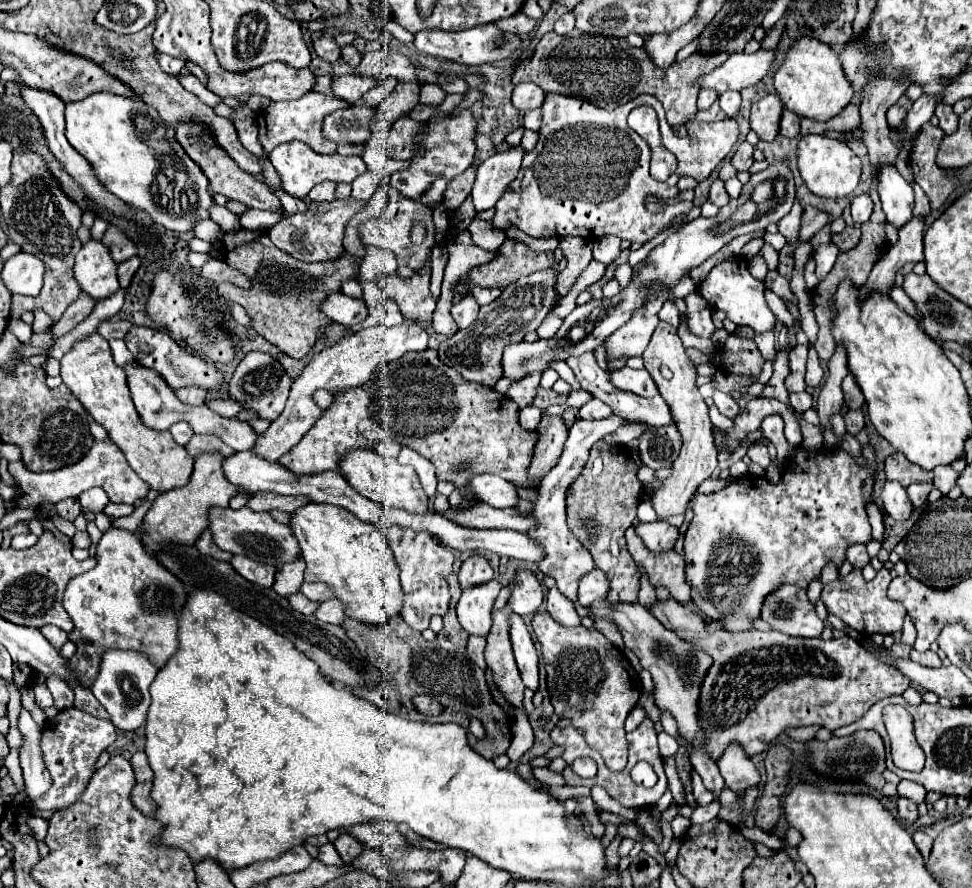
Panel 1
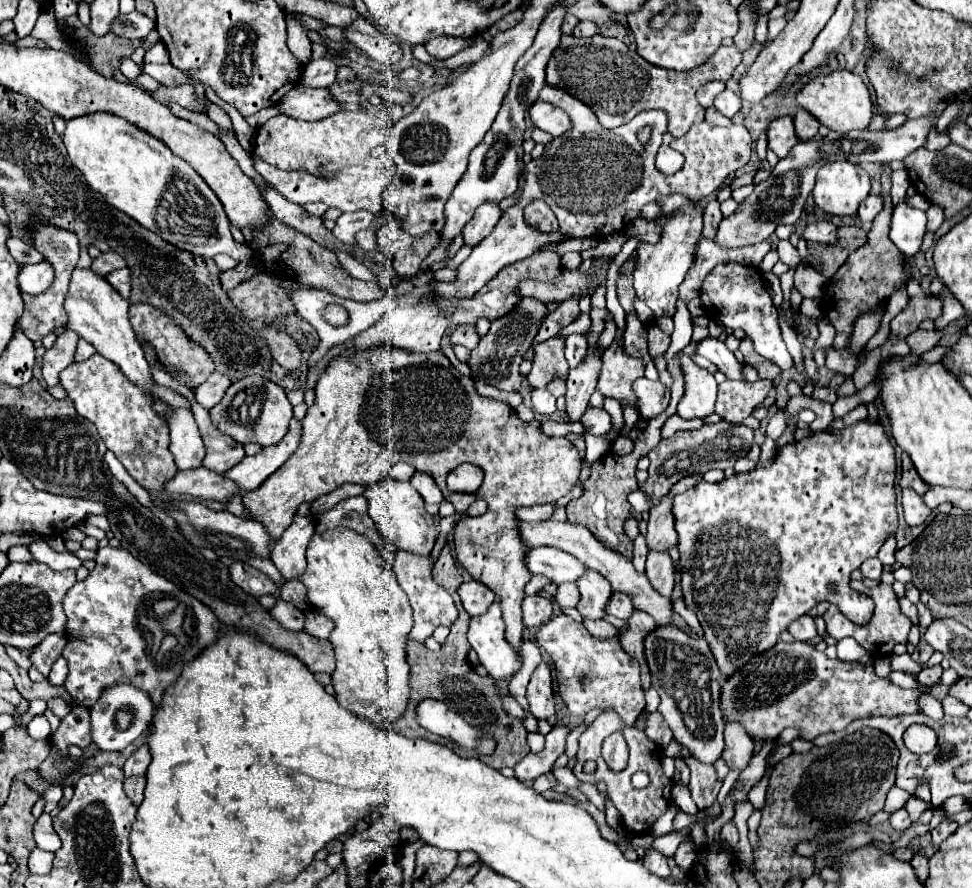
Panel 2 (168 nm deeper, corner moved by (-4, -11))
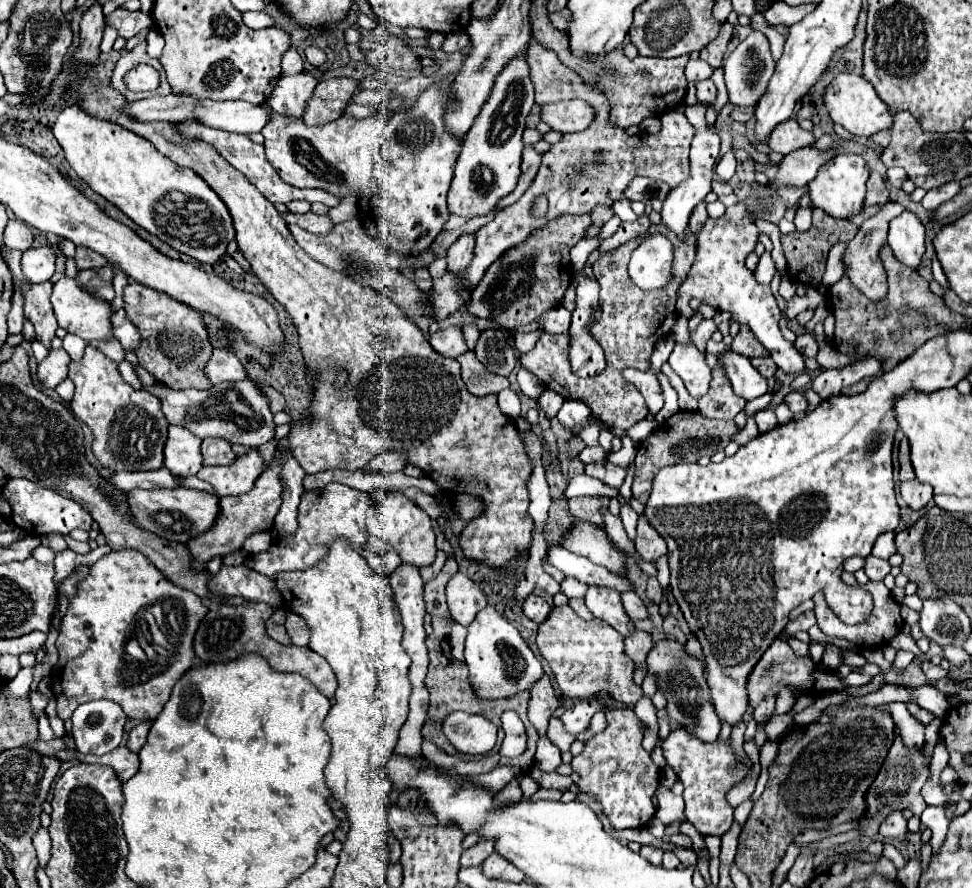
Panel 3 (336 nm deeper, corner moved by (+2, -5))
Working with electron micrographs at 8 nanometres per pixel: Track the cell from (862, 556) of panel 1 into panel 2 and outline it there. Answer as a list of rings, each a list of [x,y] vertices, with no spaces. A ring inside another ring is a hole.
[[[874,557],[874,559],[864,561],[864,563],[862,563],[862,567],[860,567],[860,571],[862,571],[862,575],[864,575],[864,577],[870,577],[870,579],[880,581],[880,575],[882,575],[882,565],[880,565],[880,561]]]

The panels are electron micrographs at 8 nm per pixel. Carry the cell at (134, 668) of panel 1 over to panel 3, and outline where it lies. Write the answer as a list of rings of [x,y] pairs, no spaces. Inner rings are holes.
[[[106,699],[90,701],[72,715],[74,749],[82,755],[104,755],[116,749],[124,735],[126,715]]]

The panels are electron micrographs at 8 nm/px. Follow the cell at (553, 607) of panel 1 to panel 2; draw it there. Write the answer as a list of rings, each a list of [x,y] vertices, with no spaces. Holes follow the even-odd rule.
[[[564,583],[564,585],[558,587],[556,603],[560,605],[560,609],[564,609],[564,607],[574,607],[578,599],[580,599],[580,593],[578,593],[576,585],[572,585],[572,583]]]

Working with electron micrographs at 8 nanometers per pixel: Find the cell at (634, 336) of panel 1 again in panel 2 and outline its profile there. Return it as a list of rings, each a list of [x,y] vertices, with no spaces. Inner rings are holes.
[[[694,205],[680,207],[670,219],[672,225],[664,229],[664,237],[656,243],[638,243],[638,265],[634,269],[634,289],[636,297],[642,299],[654,313],[654,319],[674,313],[674,303],[678,299],[678,287],[684,281],[690,265],[694,245],[702,233],[702,213]]]

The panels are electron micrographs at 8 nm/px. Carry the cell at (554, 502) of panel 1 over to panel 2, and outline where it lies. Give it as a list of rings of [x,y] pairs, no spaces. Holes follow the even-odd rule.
[[[588,569],[582,577],[576,579],[576,585],[580,589],[580,601],[578,601],[578,611],[584,619],[602,619],[604,617],[604,607],[612,595],[612,587],[600,573],[594,573]]]

